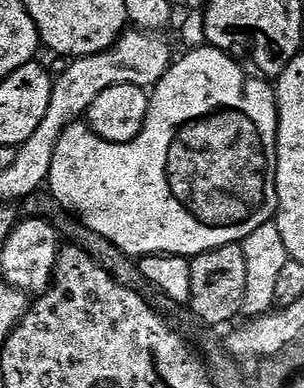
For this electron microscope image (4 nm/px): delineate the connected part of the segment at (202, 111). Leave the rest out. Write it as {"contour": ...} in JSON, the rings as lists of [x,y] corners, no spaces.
{"contour":[[[208,44],[199,50],[187,50],[184,58],[172,61],[165,76],[153,87],[150,95],[151,103],[145,120],[145,128],[131,142],[117,144],[106,142],[97,136],[87,125],[86,121],[76,120],[66,126],[61,132],[61,140],[57,140],[57,148],[53,148],[53,164],[49,179],[49,192],[66,210],[71,211],[80,222],[87,225],[97,236],[105,236],[121,252],[131,255],[138,260],[150,254],[176,254],[182,258],[193,259],[199,254],[216,250],[222,246],[233,246],[242,243],[249,232],[261,228],[261,224],[272,221],[278,208],[277,184],[275,169],[277,168],[277,132],[279,131],[279,113],[275,107],[274,89],[264,79],[252,76],[236,59],[224,50],[216,50]]]}

